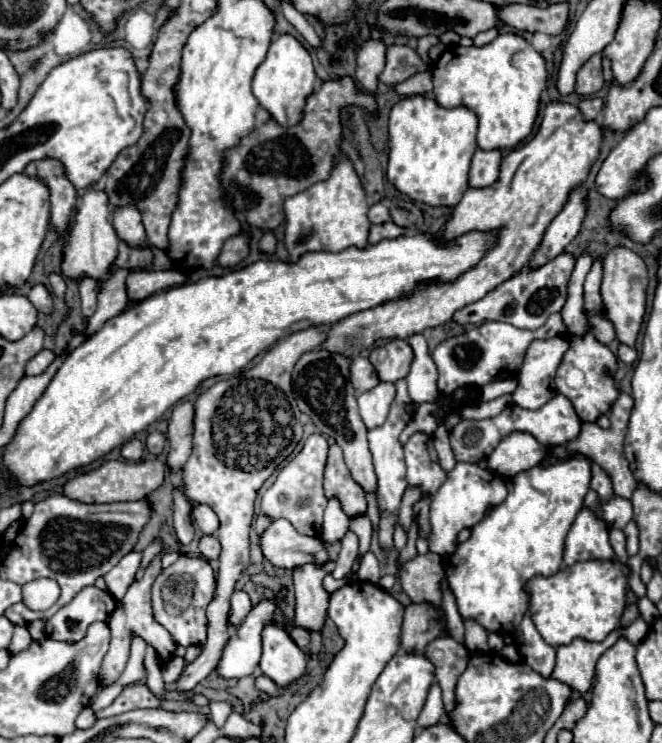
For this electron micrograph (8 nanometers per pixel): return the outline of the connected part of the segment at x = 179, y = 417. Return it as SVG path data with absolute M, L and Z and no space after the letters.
M182 402L172 410L168 436L170 436L170 450L166 464L170 470L182 470L190 452L192 452L192 418L194 418L194 404Z

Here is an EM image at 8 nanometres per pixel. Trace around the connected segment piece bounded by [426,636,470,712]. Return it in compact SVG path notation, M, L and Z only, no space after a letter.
M442 636L426 646L426 656L436 666L436 680L442 688L444 708L450 712L454 708L454 686L460 674L466 670L470 652L454 638Z

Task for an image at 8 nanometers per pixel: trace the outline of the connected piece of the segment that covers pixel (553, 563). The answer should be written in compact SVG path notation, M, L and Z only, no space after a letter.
M574 454L564 462L554 462L550 466L538 464L506 480L506 500L494 506L488 516L472 528L470 538L458 546L458 550L446 564L446 580L456 596L462 618L474 618L488 632L498 632L502 636L516 632L520 620L528 612L528 594L524 592L524 582L528 582L536 574L550 576L562 568L564 540L578 512L584 508L584 496L590 490L590 478L592 458Z

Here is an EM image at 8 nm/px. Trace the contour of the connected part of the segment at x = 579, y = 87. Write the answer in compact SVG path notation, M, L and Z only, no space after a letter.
M594 54L578 70L578 78L576 78L576 88L574 90L580 96L596 94L604 86L604 76L602 76L602 64L600 62L602 62L602 54Z

